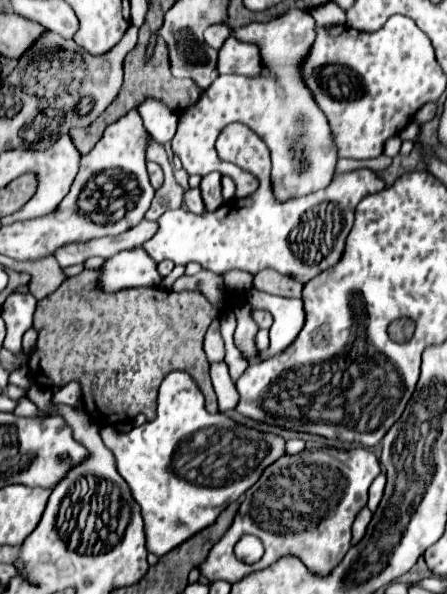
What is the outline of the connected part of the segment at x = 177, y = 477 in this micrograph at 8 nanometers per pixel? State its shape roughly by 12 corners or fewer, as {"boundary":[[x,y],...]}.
{"boundary":[[172,371],[158,415],[100,431],[168,553],[284,455]]}

